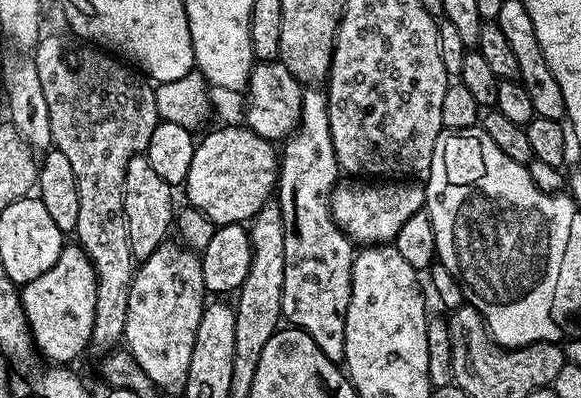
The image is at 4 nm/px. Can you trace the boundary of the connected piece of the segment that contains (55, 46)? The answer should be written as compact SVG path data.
M41 35L34 49L38 70L38 83L46 97L46 110L50 110L50 134L54 148L67 155L74 172L78 192L78 218L75 239L89 262L93 264L97 278L97 313L91 347L112 350L124 339L127 298L134 273L134 259L127 234L126 214L123 212L123 188L130 160L143 153L158 123L155 108L156 89L135 67L104 50L80 52L68 60L64 44L56 36Z

